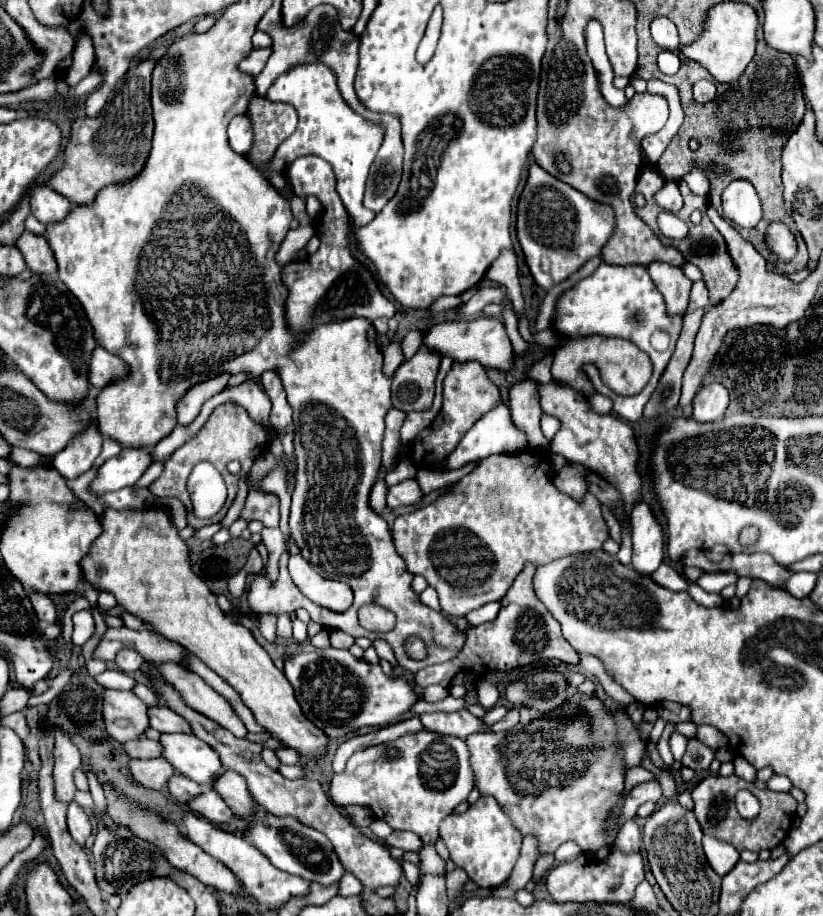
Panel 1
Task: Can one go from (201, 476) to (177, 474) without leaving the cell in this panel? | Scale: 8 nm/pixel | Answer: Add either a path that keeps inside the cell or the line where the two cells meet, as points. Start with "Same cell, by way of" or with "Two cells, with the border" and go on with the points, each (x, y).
Two cells, with the border (218, 512), (224, 506), (227, 499), (225, 479), (218, 469), (208, 462), (198, 463), (193, 468), (192, 473), (189, 474), (187, 482)

